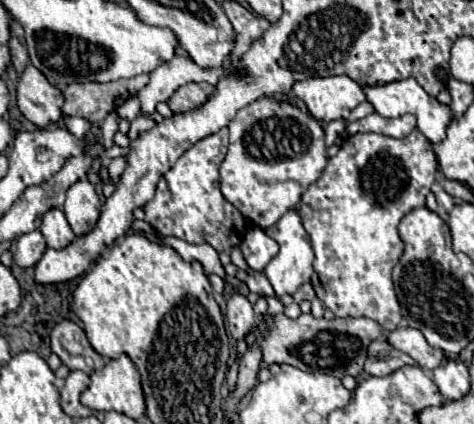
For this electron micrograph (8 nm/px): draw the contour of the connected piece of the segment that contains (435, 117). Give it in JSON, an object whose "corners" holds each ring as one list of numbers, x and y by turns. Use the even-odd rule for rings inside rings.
{"corners":[[403,79,403,81,393,81,381,87,363,87,367,101,373,103,375,111,383,117,399,117,405,113,411,113,417,117,417,129,431,141,431,143,441,143,447,135,447,127,453,121,453,111,449,105,439,103,435,97,427,95,425,89,415,81,415,79]]}

